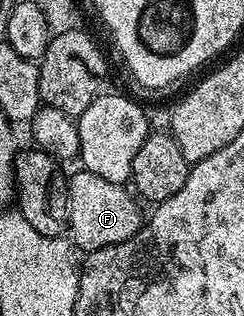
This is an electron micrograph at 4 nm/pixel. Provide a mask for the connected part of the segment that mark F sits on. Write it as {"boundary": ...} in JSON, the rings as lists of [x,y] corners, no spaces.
{"boundary":[[[77,170],[69,180],[67,236],[69,232],[68,239],[72,247],[82,248],[82,253],[88,254],[133,239],[141,231],[143,223],[140,206],[142,207],[126,185],[107,182],[107,178],[99,178],[90,172]]]}

